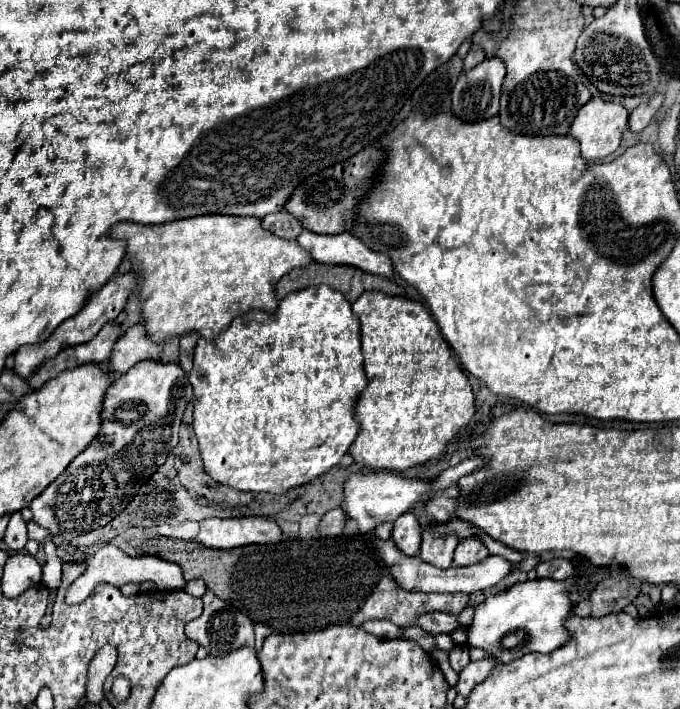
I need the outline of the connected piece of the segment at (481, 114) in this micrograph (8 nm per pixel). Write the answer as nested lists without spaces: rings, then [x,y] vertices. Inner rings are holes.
[[[498,57],[484,59],[468,73],[462,73],[452,91],[452,113],[468,123],[496,117],[504,75],[506,67]]]

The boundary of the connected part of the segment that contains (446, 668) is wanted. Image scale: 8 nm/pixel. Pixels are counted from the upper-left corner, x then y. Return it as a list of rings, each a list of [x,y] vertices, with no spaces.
[[[438,651],[438,653],[442,653],[442,659],[436,659],[436,655],[432,655],[432,659],[438,663],[438,667],[442,669],[442,673],[444,673],[444,677],[446,677],[446,681],[448,681],[448,685],[450,687],[456,687],[456,683],[458,683],[458,673],[450,667],[450,663],[448,663],[448,655],[444,653],[444,651]]]

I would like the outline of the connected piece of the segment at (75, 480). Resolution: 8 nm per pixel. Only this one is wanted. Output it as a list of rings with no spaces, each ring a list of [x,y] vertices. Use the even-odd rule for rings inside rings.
[[[148,359],[140,361],[128,373],[120,375],[108,389],[104,399],[104,425],[100,437],[84,453],[80,453],[56,481],[52,481],[38,497],[32,499],[32,503],[28,505],[32,511],[32,521],[48,529],[52,537],[64,537],[66,541],[108,525],[138,493],[144,481],[148,481],[148,477],[166,461],[168,453],[178,445],[178,429],[182,423],[184,409],[190,401],[192,385],[178,363],[162,363]]]

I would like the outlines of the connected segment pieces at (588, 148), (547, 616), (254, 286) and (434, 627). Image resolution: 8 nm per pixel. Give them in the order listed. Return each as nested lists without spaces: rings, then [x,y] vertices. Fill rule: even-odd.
[[[594,97],[580,109],[570,135],[580,141],[582,157],[594,161],[604,159],[618,149],[626,125],[628,111],[622,105]]]
[[[568,577],[566,581],[534,579],[534,581],[526,581],[526,583],[516,583],[506,591],[486,597],[486,601],[476,607],[474,621],[468,631],[468,645],[484,649],[492,657],[496,657],[500,663],[510,663],[532,651],[534,653],[552,653],[554,649],[564,647],[572,639],[564,621],[568,621],[574,613],[574,601],[572,601],[574,587],[576,587],[574,577]],[[514,631],[526,633],[522,645],[514,647],[514,649],[502,647],[502,637],[506,637]]]
[[[200,215],[162,225],[140,225],[124,221],[110,229],[110,237],[128,241],[126,255],[132,261],[132,271],[142,273],[142,321],[154,341],[190,331],[196,331],[202,337],[216,337],[216,333],[224,331],[234,317],[246,313],[248,309],[264,309],[272,313],[278,309],[274,285],[288,271],[314,263],[310,253],[304,251],[296,239],[282,239],[272,235],[262,227],[260,219],[253,216]]]
[[[426,613],[424,617],[420,617],[418,625],[432,635],[440,635],[440,633],[452,633],[456,629],[460,629],[458,617],[450,615],[450,613]]]

